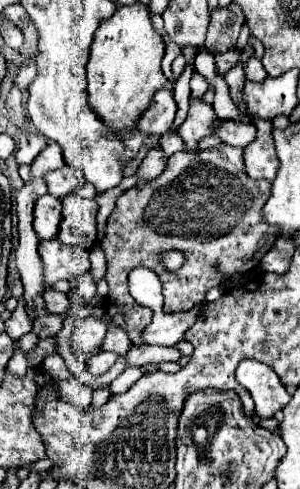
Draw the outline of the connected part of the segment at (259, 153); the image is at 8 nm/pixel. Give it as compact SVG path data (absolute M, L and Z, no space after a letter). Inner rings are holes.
M253 117L257 127L257 137L245 147L245 167L247 175L253 179L273 181L279 169L279 157L275 151L275 141L271 135L271 121Z

